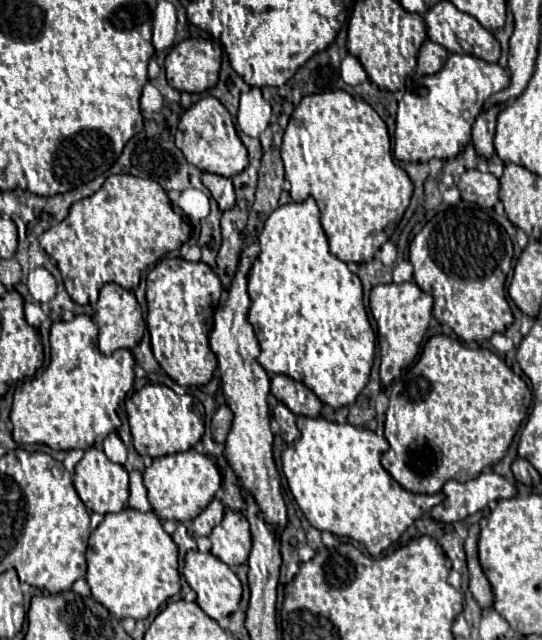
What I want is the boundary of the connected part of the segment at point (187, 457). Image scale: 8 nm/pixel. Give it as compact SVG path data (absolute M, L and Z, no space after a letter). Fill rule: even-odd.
M195 449L173 453L153 459L153 465L143 471L143 483L149 491L149 501L153 511L161 519L175 519L181 523L193 521L213 499L221 487L221 473L207 455L197 453Z

